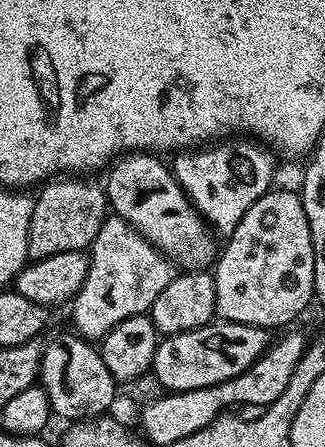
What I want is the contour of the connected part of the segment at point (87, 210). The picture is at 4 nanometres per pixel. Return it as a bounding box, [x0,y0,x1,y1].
[29,184,107,260]

